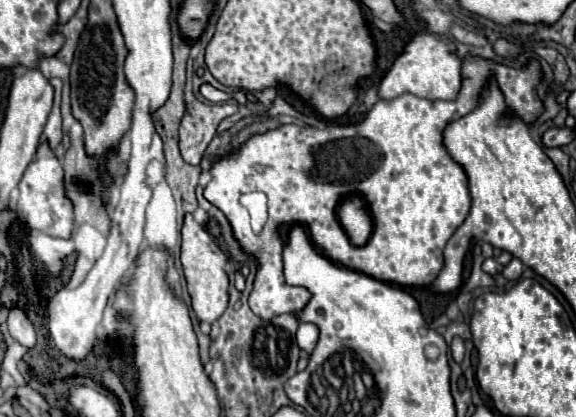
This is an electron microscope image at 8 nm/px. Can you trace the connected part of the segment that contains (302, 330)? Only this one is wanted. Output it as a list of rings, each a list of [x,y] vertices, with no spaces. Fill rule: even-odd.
[[[300,323],[298,331],[296,331],[296,343],[302,351],[312,353],[312,349],[318,343],[318,327],[314,323]]]

